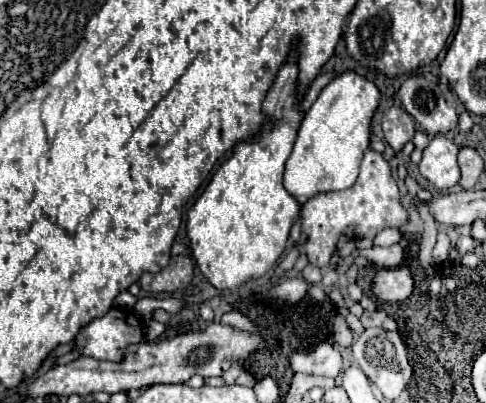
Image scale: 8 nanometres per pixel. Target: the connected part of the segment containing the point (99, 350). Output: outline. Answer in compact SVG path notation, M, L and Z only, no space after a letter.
M112 306L104 316L90 320L74 338L82 356L120 362L128 344L144 340L144 326L132 310Z

